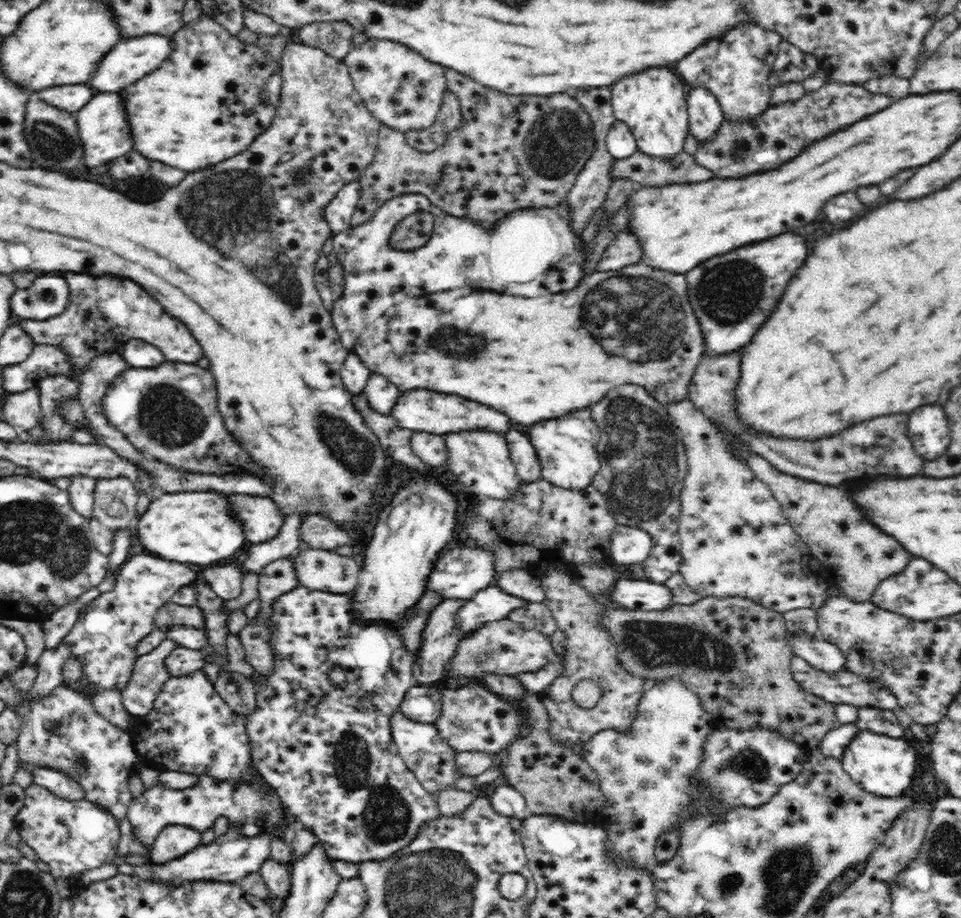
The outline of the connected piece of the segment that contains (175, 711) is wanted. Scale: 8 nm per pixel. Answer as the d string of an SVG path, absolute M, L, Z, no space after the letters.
M202 670L188 676L170 677L161 686L152 710L140 722L140 734L132 737L140 761L156 762L163 771L209 774L218 781L269 787L252 762L244 719L224 703Z

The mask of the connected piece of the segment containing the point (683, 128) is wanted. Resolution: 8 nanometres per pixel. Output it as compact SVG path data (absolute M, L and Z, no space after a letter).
M650 68L616 82L610 101L617 120L632 131L638 151L657 159L671 159L684 151L689 134L687 93L688 88L670 68Z

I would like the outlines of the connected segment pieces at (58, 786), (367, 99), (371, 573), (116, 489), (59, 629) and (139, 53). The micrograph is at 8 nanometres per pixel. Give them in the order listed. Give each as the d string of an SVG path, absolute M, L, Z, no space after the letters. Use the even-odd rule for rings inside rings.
M20 763L20 765L20 768L29 770L33 774L34 783L52 791L52 794L57 797L71 800L86 798L85 790L81 788L81 784L73 781L66 774L54 769L28 765L28 763Z
M368 42L354 47L344 58L353 85L366 108L384 125L400 132L422 130L436 120L447 88L442 65L430 62L415 50L394 42Z
M414 478L379 512L359 582L351 593L364 618L384 618L402 631L408 611L426 596L426 582L435 562L455 540L456 497L440 478Z
M126 477L113 479L98 479L94 489L93 518L100 522L108 531L131 527L136 529L136 502L139 492L134 483ZM118 499L124 505L119 517L112 517L107 513L109 503Z
M99 587L89 588L76 600L65 604L60 610L53 612L48 619L43 620L44 649L53 650L57 647L74 626L82 610L101 594Z
M152 34L122 40L104 56L98 72L90 80L90 86L96 88L96 90L100 90L100 92L122 90L124 86L130 86L132 82L138 82L140 78L144 78L144 75L155 71L169 57L169 53L173 49L173 36Z

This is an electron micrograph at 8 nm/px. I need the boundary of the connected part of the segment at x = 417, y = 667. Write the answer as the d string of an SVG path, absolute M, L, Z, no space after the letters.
M466 598L460 600L442 600L430 613L428 622L425 623L421 633L422 644L417 654L416 662L413 662L412 670L414 678L420 683L428 685L444 677L445 667L451 657L455 657L456 644L462 640L457 628L457 617L454 616L465 605Z

